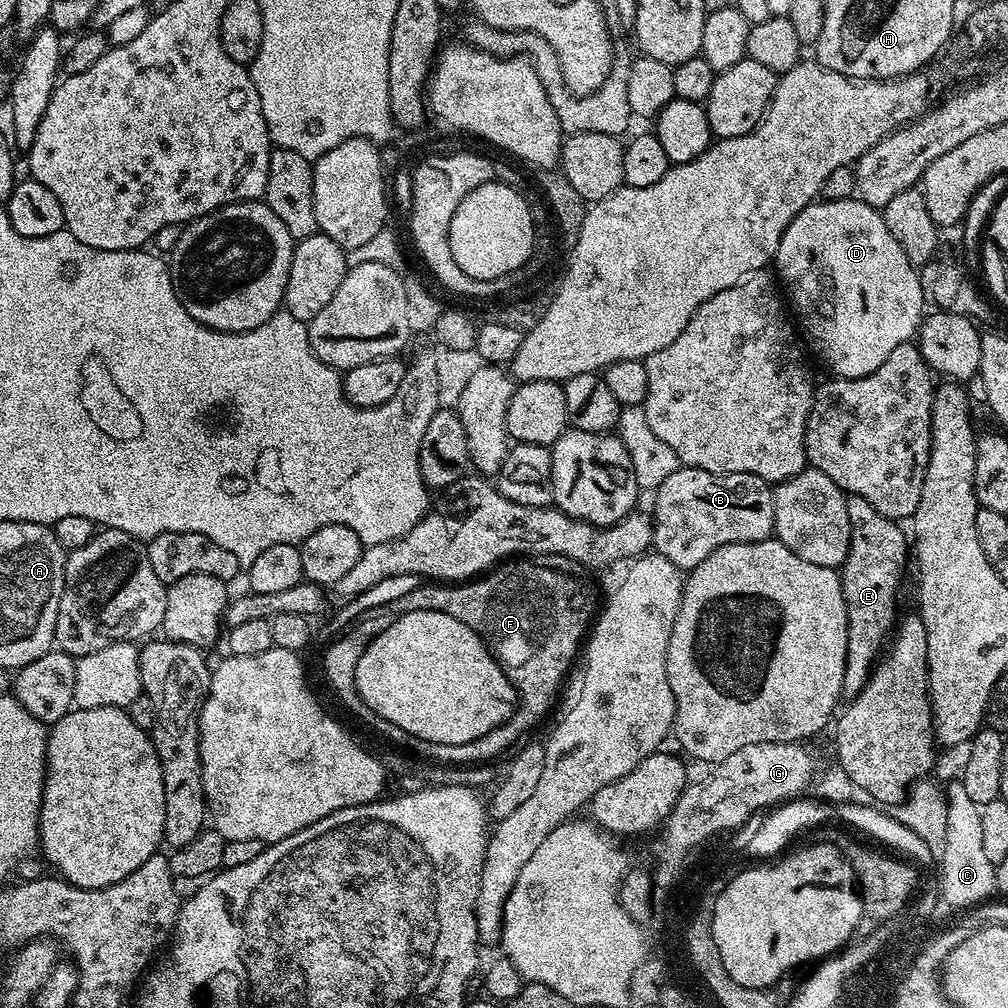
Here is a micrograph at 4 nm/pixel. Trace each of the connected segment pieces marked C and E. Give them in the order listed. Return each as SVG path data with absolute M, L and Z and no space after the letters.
M958 778L945 785L947 802L946 845L940 853L942 868L940 875L944 879L944 898L953 904L956 910L968 908L989 899L996 892L996 868L987 861L983 852L982 820L980 806L967 797L967 791Z
M847 497L846 514L850 514L850 550L839 569L842 594L848 615L848 641L846 642L846 670L844 671L845 697L856 696L867 684L876 661L886 648L886 641L898 620L896 595L900 592L900 579L904 567L910 564L910 540L897 521L878 514L866 498Z

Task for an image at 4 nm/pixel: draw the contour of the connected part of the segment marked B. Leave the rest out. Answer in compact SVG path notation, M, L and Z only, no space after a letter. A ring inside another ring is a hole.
M682 466L654 490L652 548L676 568L691 570L727 544L769 539L774 532L773 485L754 474L717 474Z

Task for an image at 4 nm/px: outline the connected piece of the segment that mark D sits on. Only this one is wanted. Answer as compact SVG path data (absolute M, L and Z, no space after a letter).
M820 198L805 206L790 226L786 226L778 242L774 272L786 293L790 308L792 303L794 316L796 311L798 324L800 319L799 327L802 332L804 327L813 350L824 359L825 366L832 371L829 373L836 378L853 380L878 370L878 366L886 362L887 356L897 346L909 343L917 335L920 322L926 315L917 265L908 261L894 234L886 230L881 209L872 208L859 198Z

